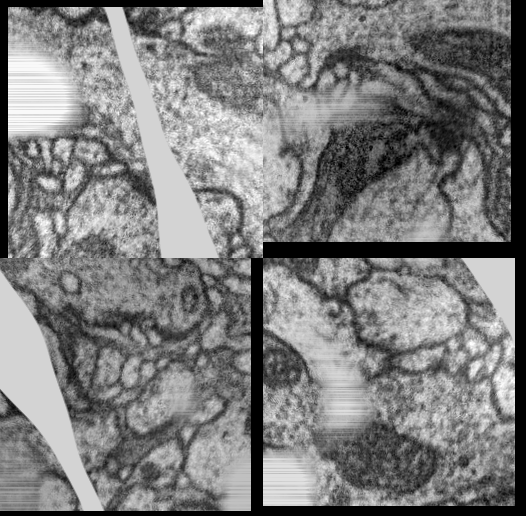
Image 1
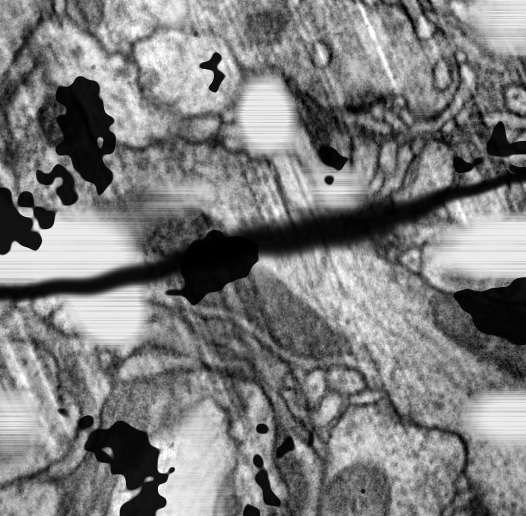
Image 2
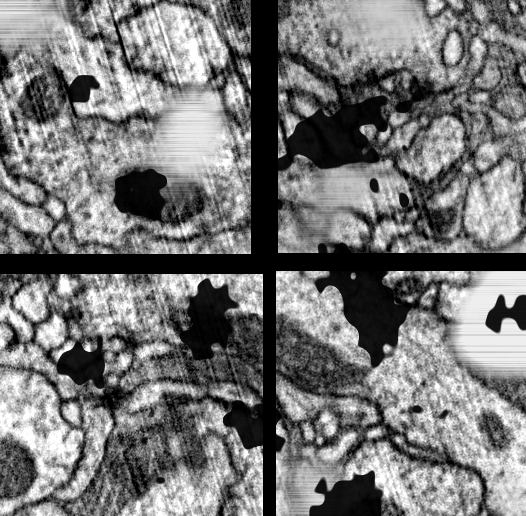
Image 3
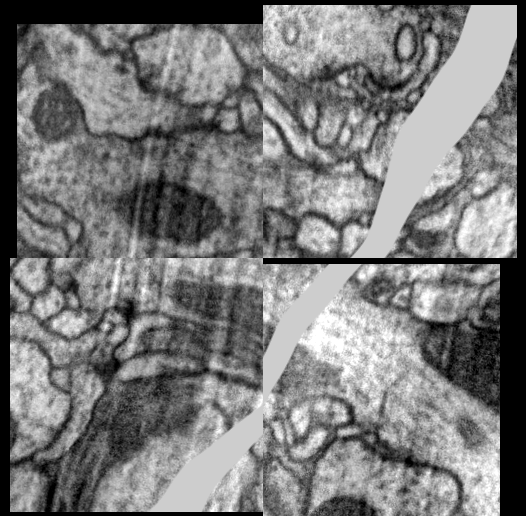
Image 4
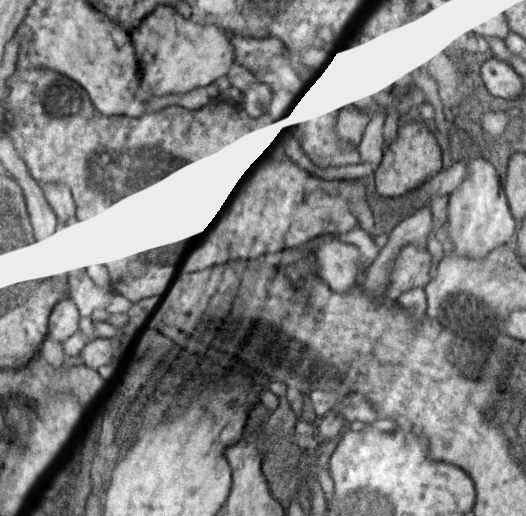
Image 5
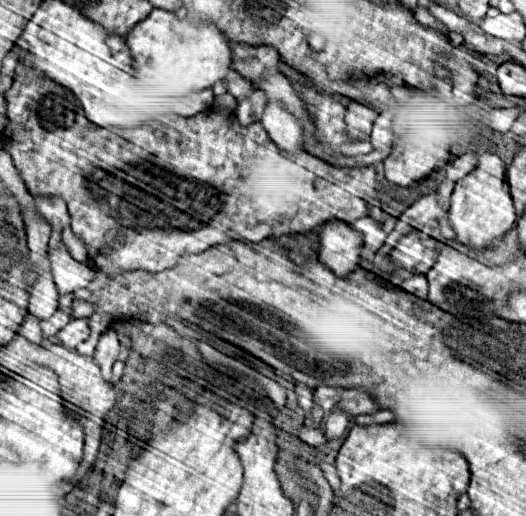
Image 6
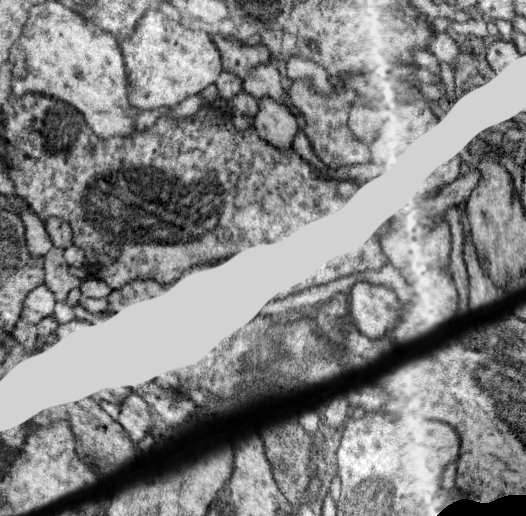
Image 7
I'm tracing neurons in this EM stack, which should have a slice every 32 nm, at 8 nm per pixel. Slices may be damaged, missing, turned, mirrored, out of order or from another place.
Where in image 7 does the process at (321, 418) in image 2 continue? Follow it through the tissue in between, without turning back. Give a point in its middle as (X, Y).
(336, 413)

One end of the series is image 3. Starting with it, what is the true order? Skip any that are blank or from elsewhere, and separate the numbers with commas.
3, 4, 2, 1, 6, 5, 7

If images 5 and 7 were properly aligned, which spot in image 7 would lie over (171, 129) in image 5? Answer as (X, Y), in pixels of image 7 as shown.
(162, 145)

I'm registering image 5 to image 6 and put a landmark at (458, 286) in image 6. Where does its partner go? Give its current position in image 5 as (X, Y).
(458, 300)

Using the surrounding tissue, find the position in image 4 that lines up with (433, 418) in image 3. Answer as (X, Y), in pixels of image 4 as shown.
(406, 418)

